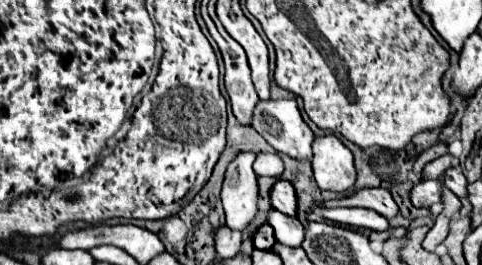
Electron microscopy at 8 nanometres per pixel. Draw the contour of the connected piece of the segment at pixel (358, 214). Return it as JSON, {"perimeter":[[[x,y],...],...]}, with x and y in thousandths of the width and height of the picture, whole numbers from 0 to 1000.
{"perimeter":[[[674,785],[666,800],[678,830],[703,838],[712,853],[737,853],[737,860],[766,860],[778,875],[807,868],[807,830],[799,830],[790,808],[761,792],[761,785]]]}

